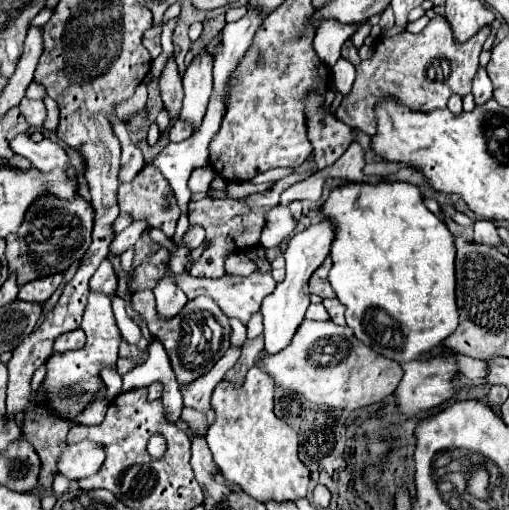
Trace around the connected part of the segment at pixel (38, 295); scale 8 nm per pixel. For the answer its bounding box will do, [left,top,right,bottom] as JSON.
[17,272,61,302]

